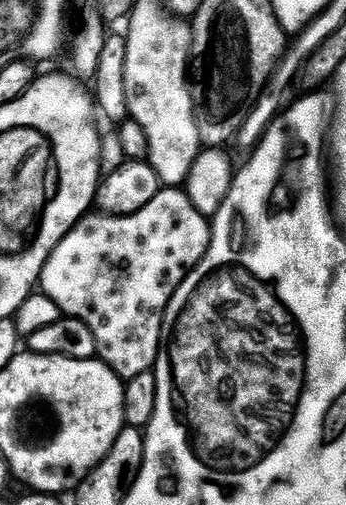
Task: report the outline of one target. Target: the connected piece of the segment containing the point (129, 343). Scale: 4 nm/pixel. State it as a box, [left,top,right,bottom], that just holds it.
[41,187,211,379]

